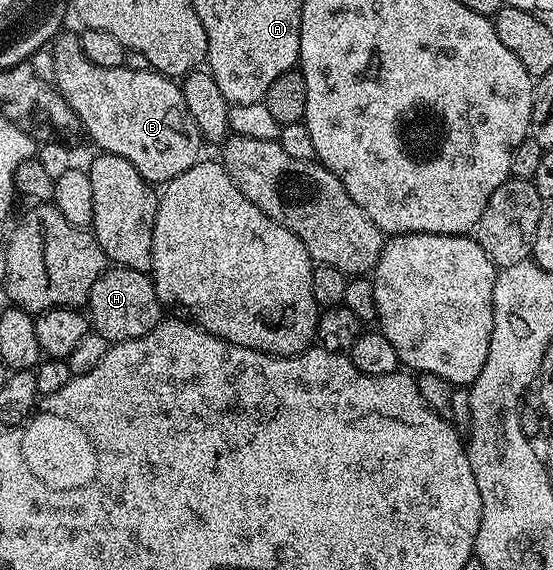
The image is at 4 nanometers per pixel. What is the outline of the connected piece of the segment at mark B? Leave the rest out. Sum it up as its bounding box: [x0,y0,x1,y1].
[53,34,204,185]

